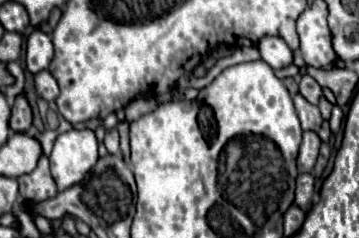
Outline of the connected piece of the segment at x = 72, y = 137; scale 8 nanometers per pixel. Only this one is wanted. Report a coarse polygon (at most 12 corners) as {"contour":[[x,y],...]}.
{"contour":[[92,130],[60,134],[50,170],[62,192],[98,162]]}

